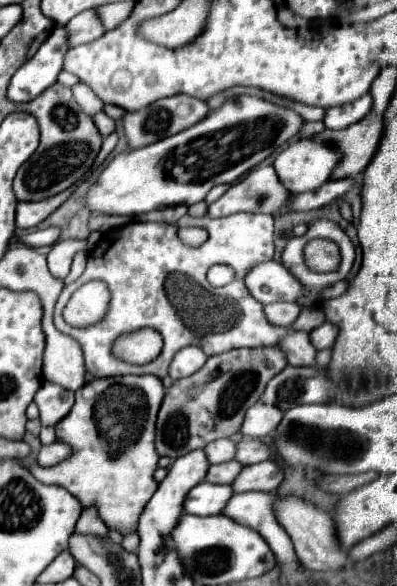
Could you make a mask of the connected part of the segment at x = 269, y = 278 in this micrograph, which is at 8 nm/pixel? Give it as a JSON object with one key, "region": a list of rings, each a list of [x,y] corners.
{"region":[[[265,261],[255,265],[245,275],[245,287],[259,303],[275,303],[275,301],[297,301],[303,297],[301,283],[279,263],[279,261]]]}

